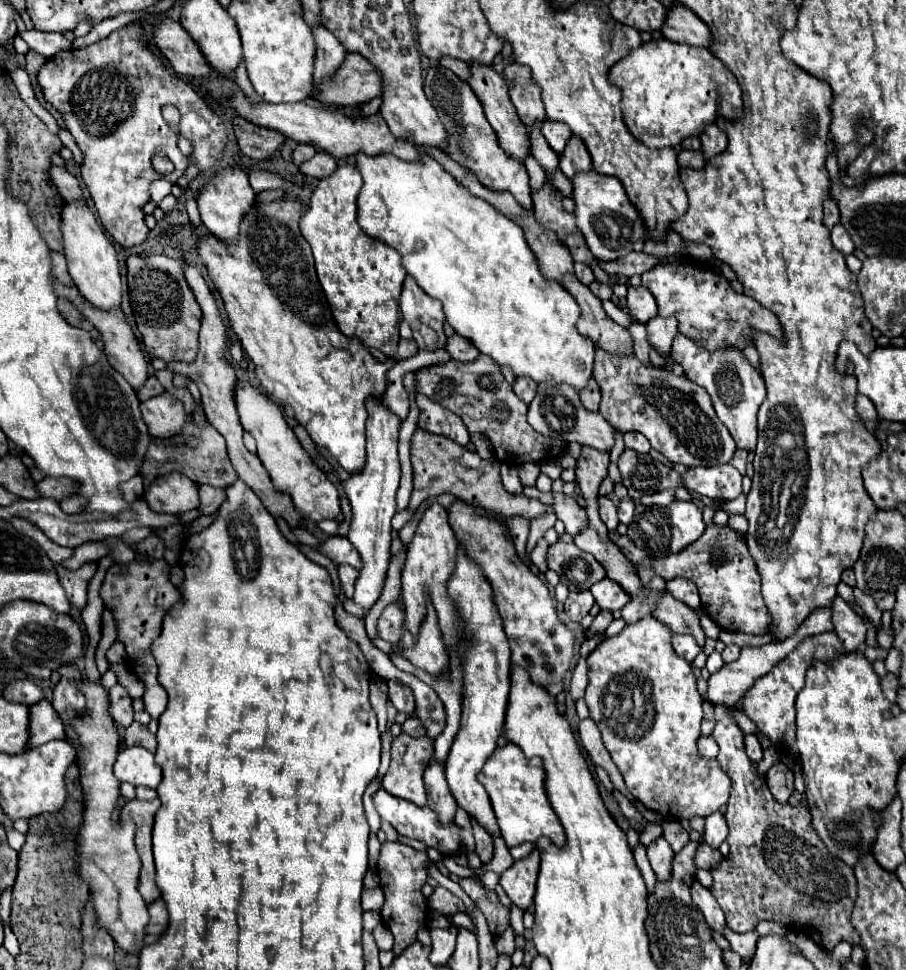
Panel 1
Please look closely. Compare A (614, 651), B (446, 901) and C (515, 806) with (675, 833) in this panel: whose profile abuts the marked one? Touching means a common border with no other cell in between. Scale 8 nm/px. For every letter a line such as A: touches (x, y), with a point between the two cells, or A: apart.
A: touches (671, 819)
B: apart
C: apart

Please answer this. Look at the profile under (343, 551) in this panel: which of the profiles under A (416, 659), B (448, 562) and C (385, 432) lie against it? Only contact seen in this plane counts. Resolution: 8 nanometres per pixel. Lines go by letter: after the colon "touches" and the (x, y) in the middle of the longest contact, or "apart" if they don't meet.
A: apart
B: apart
C: touches (357, 552)

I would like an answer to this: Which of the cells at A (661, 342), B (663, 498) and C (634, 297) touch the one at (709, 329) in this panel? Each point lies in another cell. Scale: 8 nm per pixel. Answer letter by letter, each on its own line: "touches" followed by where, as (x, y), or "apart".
A: touches (672, 317)
B: apart
C: touches (653, 296)

